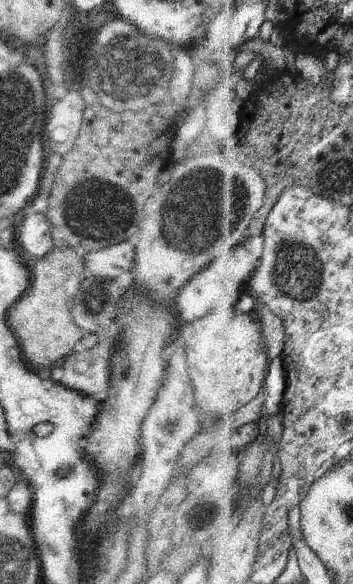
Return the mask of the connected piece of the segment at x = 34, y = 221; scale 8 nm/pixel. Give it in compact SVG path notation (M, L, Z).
M35 212L25 217L17 240L28 255L40 259L55 249L52 228L46 214Z

